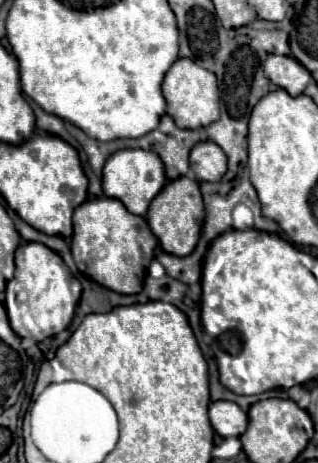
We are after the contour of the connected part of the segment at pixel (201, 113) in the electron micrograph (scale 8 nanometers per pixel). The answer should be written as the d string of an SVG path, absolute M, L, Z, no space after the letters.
M178 58L172 68L166 72L162 82L162 92L168 102L168 114L180 128L204 128L210 126L220 116L220 96L218 96L218 82L216 76L204 68L200 68L190 58Z

